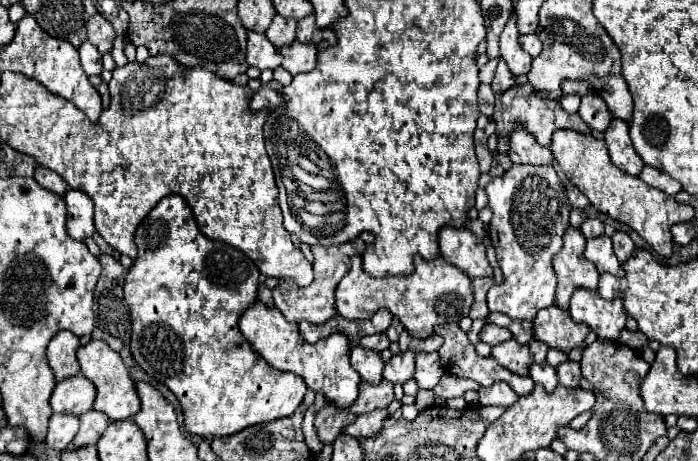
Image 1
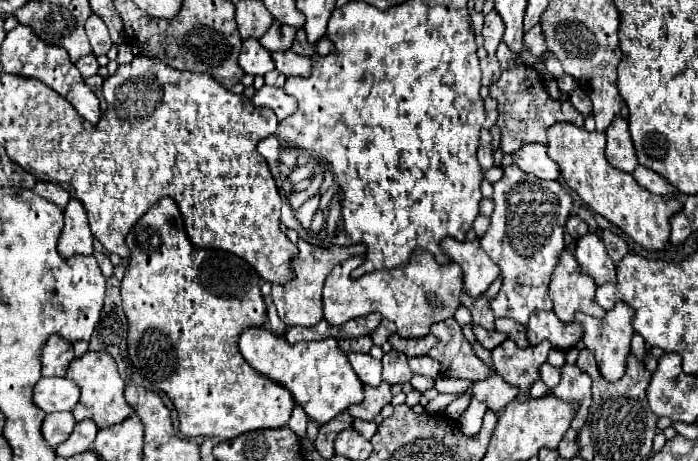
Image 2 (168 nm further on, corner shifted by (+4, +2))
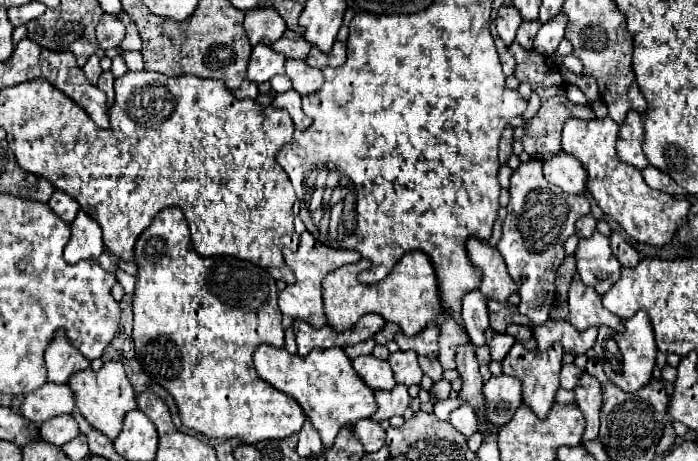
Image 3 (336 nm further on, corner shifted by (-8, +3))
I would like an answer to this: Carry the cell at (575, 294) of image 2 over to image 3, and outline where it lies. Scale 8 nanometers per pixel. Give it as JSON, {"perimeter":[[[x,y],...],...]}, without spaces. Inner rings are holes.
{"perimeter":[[[578,275],[572,277],[572,285],[570,285],[570,323],[572,327],[576,327],[578,331],[584,331],[588,327],[612,327],[614,331],[624,331],[624,321],[616,319],[616,315],[612,315],[608,309],[604,309],[602,297],[596,295],[596,291],[592,291],[592,287],[584,285],[582,279]]]}

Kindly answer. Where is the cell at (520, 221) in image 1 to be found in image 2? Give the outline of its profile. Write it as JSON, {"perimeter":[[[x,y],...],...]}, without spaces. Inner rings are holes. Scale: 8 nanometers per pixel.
{"perimeter":[[[516,164],[504,168],[504,176],[494,184],[494,214],[490,216],[490,226],[480,238],[484,252],[500,266],[504,284],[490,308],[496,318],[510,318],[520,324],[528,324],[528,318],[536,310],[552,310],[552,300],[548,296],[548,286],[554,268],[558,266],[558,256],[564,250],[564,226],[572,210],[572,198],[558,180],[540,180],[532,174],[522,172]]]}

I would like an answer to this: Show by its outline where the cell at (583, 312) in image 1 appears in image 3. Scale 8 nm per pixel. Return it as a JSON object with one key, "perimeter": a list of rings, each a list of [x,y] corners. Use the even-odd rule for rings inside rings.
{"perimeter":[[[638,311],[632,319],[626,321],[624,333],[612,331],[610,327],[600,327],[594,343],[594,351],[596,351],[594,357],[602,363],[606,377],[622,391],[634,393],[646,387],[652,379],[652,371],[656,365],[656,351],[658,351],[652,335],[652,325],[648,323],[648,315],[644,315],[644,311]]]}

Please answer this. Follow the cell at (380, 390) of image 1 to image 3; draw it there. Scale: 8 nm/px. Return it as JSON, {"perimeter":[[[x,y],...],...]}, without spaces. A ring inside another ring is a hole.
{"perimeter":[[[396,385],[392,391],[376,391],[378,411],[372,415],[374,421],[384,421],[394,415],[402,417],[404,411],[410,407],[410,395],[404,385]]]}

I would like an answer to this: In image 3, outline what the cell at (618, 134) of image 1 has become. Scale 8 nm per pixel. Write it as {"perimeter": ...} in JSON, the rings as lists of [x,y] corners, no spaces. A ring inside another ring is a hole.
{"perimeter":[[[630,111],[624,125],[620,125],[620,135],[616,143],[618,157],[636,167],[644,169],[648,167],[648,159],[642,153],[642,139],[644,139],[644,127],[642,127],[642,115],[638,111]]]}

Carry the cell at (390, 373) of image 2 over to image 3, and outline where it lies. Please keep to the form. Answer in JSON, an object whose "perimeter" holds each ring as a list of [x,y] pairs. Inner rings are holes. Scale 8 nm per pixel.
{"perimeter":[[[396,351],[388,357],[388,363],[394,371],[394,379],[406,387],[418,385],[422,379],[422,371],[414,351]]]}

